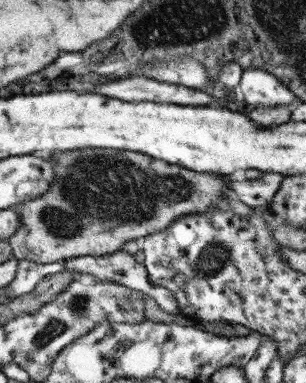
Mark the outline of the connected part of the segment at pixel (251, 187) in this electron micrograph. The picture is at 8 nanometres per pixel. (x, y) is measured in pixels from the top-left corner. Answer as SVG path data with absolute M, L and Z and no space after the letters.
M261 172L259 178L240 182L226 180L227 187L232 189L236 197L248 207L263 207L271 203L283 175L279 173Z

